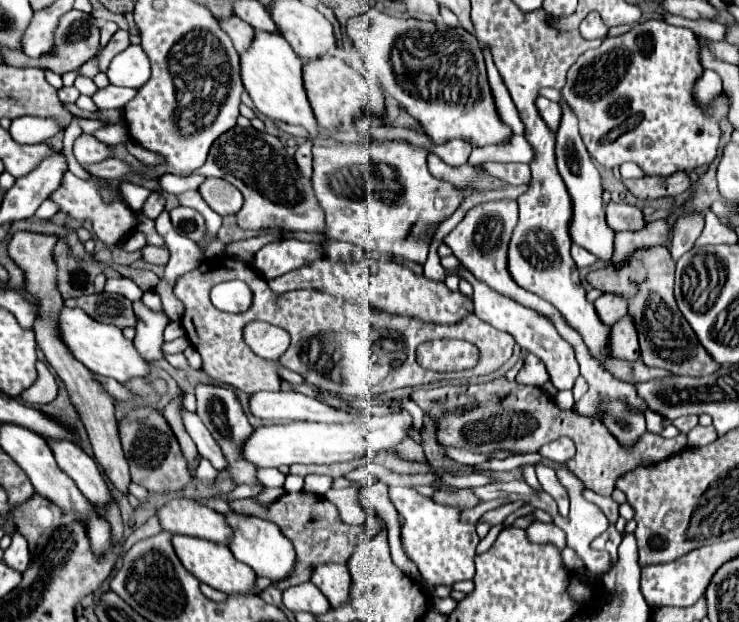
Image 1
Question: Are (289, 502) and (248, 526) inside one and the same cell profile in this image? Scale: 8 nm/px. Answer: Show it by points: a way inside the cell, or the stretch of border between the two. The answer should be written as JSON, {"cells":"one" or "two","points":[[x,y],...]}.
{"cells":"two","points":[[233,510],[252,514],[254,517],[275,523],[285,535],[285,538],[292,542],[296,552],[296,562]]}

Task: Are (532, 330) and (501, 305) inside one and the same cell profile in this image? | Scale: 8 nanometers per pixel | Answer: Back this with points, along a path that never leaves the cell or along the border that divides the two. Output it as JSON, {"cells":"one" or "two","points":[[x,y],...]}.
{"cells":"one","points":[[530,331]]}

